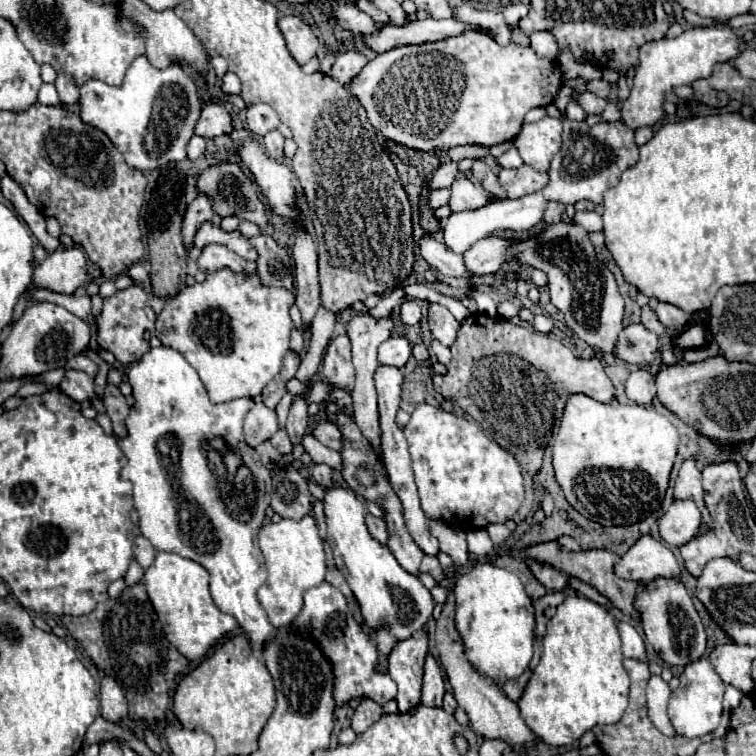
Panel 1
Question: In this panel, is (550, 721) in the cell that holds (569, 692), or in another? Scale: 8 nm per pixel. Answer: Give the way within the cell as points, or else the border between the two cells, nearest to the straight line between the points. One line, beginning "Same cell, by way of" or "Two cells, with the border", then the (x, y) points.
Same cell, by way of (569, 700), (551, 708)

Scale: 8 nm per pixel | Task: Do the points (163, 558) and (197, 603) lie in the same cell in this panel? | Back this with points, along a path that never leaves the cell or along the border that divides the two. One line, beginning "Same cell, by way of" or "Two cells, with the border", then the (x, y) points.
Same cell, by way of (170, 584), (181, 596)

